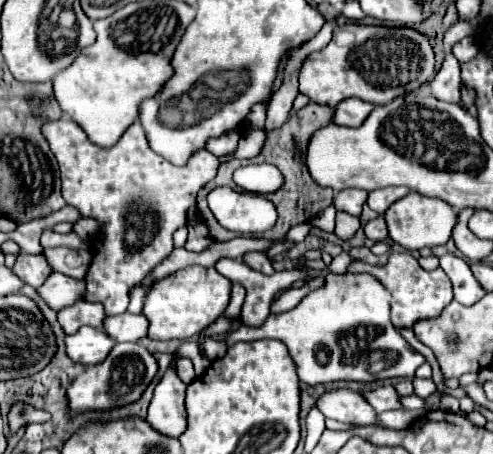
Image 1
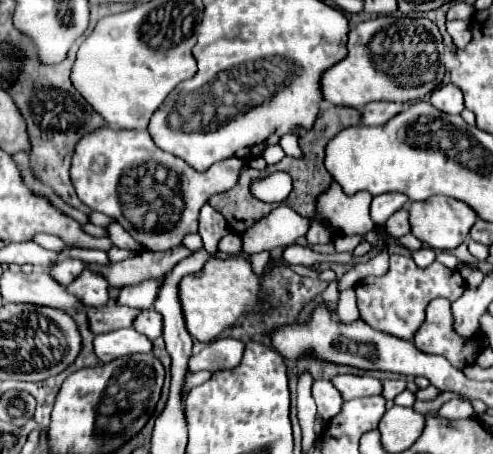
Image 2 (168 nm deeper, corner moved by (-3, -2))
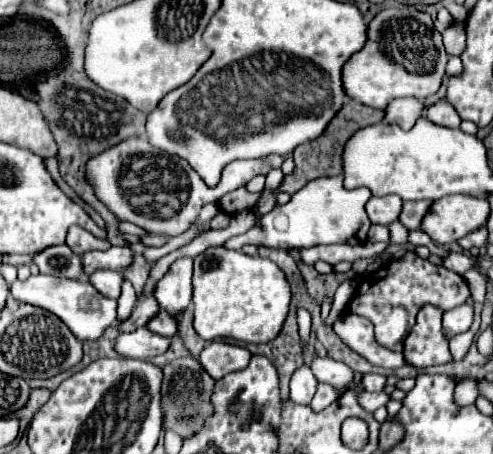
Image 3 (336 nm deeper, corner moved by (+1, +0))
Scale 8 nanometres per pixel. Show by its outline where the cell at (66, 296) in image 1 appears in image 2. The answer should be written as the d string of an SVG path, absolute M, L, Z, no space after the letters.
M85 270L73 284L69 284L69 292L77 294L81 302L87 306L105 306L109 302L109 282L103 274Z

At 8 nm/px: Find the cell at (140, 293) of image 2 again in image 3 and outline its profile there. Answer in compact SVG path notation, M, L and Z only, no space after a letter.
M37 274L37 276L29 276L25 282L15 280L9 286L9 290L15 300L45 308L51 314L59 316L79 340L97 340L103 334L103 330L109 328L117 318L117 300L101 296L89 284L89 280L63 280L57 276Z

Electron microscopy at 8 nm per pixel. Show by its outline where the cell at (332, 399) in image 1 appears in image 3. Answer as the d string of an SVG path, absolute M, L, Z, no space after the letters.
M301 366L299 370L295 370L293 378L291 378L291 400L295 404L309 404L311 398L317 392L317 378L313 376L309 366Z

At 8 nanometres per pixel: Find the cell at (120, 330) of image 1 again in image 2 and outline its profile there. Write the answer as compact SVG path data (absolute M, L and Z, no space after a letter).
M143 310L143 314L139 314L139 316L135 318L133 328L135 328L137 332L145 334L149 340L155 340L155 338L161 336L161 330L163 330L161 322L163 322L163 320L161 320L161 314L159 314L159 312L155 312L155 310Z

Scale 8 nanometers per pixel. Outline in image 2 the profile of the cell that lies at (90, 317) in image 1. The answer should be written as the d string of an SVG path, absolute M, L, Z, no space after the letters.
M107 304L103 308L91 308L89 310L89 324L91 324L91 332L93 334L105 334L105 332L113 332L119 328L129 328L133 324L133 318L137 318L141 310L133 310L127 306L113 306Z

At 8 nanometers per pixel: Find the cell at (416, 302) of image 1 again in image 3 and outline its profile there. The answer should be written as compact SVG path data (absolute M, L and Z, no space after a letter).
M409 250L405 256L393 258L377 272L365 276L349 302L349 310L373 322L375 338L381 346L401 352L405 336L411 332L415 324L415 316L423 304L429 302L441 306L443 310L449 310L467 302L469 296L471 292L463 276L443 266L433 266L429 260L423 260Z

